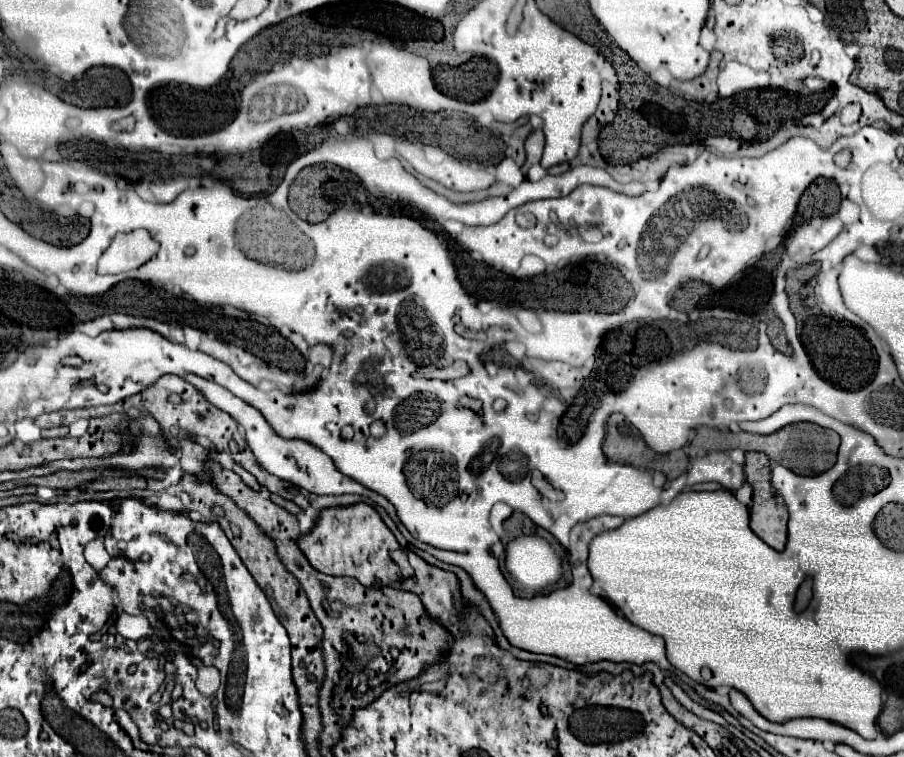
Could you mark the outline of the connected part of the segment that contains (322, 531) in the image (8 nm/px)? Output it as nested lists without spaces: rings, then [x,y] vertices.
[[[357,503],[349,507],[329,507],[321,511],[317,525],[311,529],[311,533],[301,537],[299,547],[309,559],[309,563],[313,563],[313,567],[317,567],[317,571],[321,573],[353,577],[363,585],[403,583],[399,565],[389,557],[389,549],[397,549],[399,543],[389,531],[389,527],[383,523],[381,515],[367,503]]]

